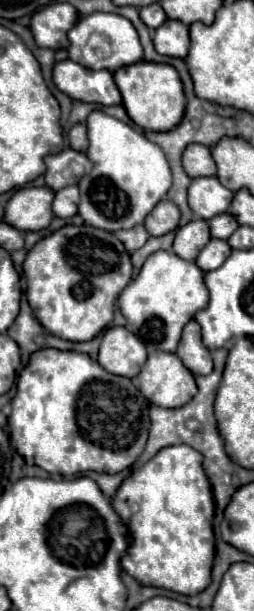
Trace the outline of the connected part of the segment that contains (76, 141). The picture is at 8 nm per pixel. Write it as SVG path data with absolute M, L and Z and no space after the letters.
M78 123L70 129L68 133L68 139L70 139L70 147L74 151L86 151L88 149L88 137L86 137L86 125Z

